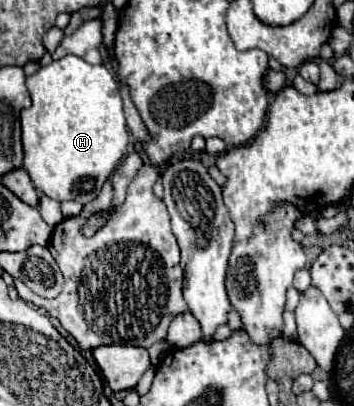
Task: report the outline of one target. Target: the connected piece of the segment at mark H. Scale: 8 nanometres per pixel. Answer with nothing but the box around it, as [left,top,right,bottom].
[21,55,129,201]

